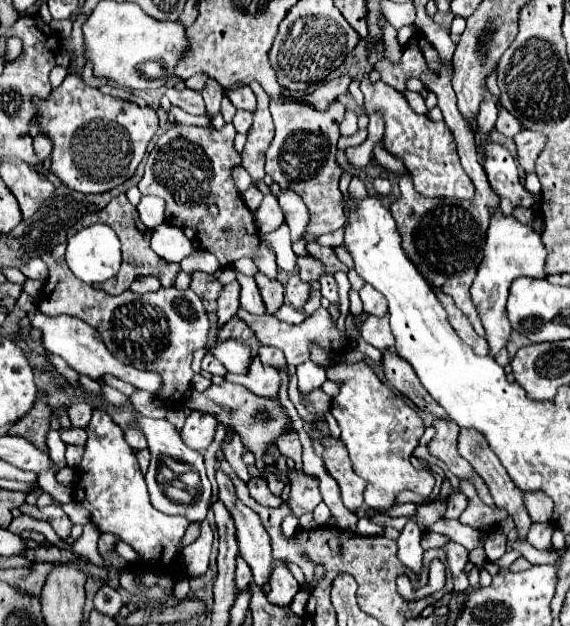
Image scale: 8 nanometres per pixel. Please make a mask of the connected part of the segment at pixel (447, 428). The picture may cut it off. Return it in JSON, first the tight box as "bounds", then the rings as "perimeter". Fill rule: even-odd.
{"bounds":[428,419,494,507],"perimeter":[[[436,419],[434,429],[436,429],[436,437],[428,445],[430,453],[440,457],[458,479],[470,481],[476,487],[478,497],[486,505],[494,507],[494,501],[488,493],[486,483],[482,483],[482,479],[478,479],[478,475],[474,475],[474,471],[470,471],[470,465],[466,463],[466,459],[462,459],[458,455],[458,431],[460,431],[460,427],[452,419]]]}

